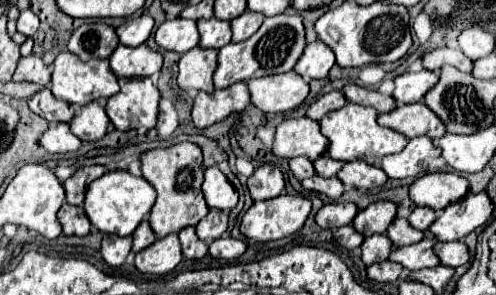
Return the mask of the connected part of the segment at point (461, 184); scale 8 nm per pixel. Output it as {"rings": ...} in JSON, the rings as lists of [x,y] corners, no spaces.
{"rings":[[[429,173],[409,187],[415,205],[431,207],[433,211],[441,211],[453,201],[461,201],[467,193],[469,181],[457,173]]]}

